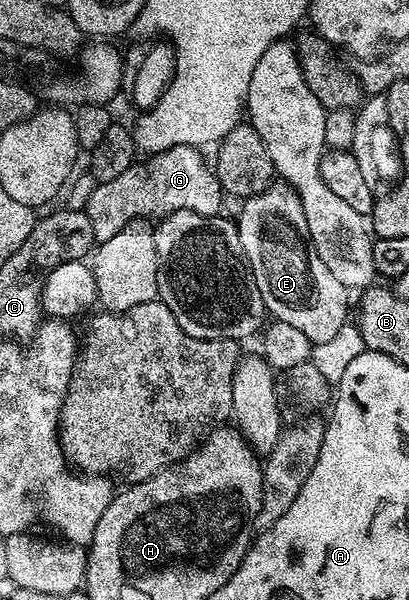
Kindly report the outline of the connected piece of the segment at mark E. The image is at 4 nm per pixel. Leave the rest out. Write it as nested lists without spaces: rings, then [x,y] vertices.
[[[273,182],[269,188],[263,190],[261,193],[255,193],[253,196],[248,196],[240,205],[241,217],[236,217],[235,223],[237,225],[237,233],[239,234],[239,242],[241,249],[245,255],[245,259],[249,262],[249,269],[253,272],[255,278],[255,286],[259,286],[259,294],[265,303],[266,313],[273,320],[282,320],[283,322],[291,322],[291,326],[298,327],[307,334],[307,338],[314,345],[328,342],[339,334],[339,330],[343,327],[351,316],[351,304],[349,308],[349,296],[351,296],[350,289],[343,286],[343,282],[339,282],[339,278],[335,278],[335,274],[331,274],[331,270],[327,270],[327,265],[323,262],[323,258],[319,258],[319,254],[313,251],[313,243],[311,242],[311,234],[307,230],[307,214],[303,214],[303,206],[301,200],[297,196],[296,190],[285,182]]]

